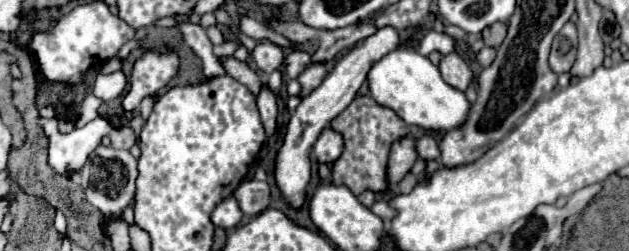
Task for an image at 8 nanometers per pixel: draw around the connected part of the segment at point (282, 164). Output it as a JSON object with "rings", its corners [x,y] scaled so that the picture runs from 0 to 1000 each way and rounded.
{"rings":[[[603,112],[599,135],[587,143],[577,175],[571,175],[568,191],[561,191],[548,231],[542,231],[536,247],[536,263],[529,271],[529,287],[510,327],[507,351],[501,351],[491,382],[485,382],[479,398],[479,414],[472,422],[472,438],[466,446],[459,502],[456,502],[456,534],[450,558],[450,582],[440,614],[440,669],[437,669],[437,709],[440,709],[440,741],[450,773],[450,789],[475,829],[482,813],[485,789],[485,749],[491,733],[494,709],[494,645],[491,645],[491,614],[494,614],[494,582],[501,574],[501,558],[507,550],[510,518],[517,502],[523,502],[523,486],[542,454],[558,398],[568,382],[568,359],[574,351],[574,335],[580,327],[580,303],[590,271],[590,255],[603,231],[609,231],[615,207],[628,199],[634,175],[634,135],[628,112]]]}

